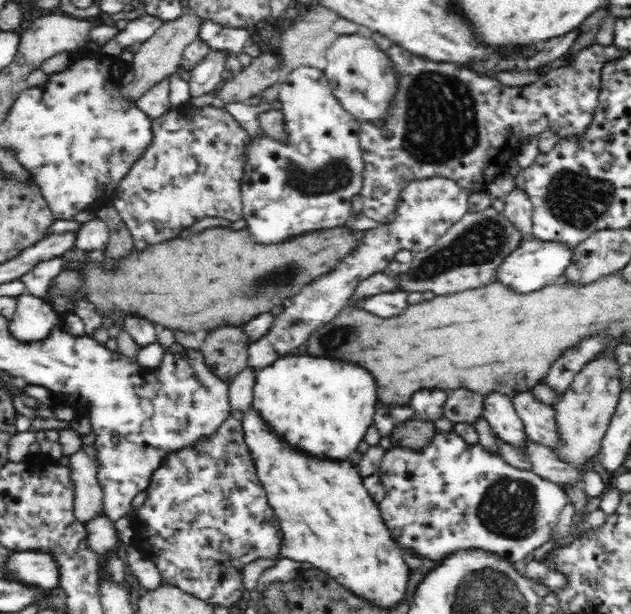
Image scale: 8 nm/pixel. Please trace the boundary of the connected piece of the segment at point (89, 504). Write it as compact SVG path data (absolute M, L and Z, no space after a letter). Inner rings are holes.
M94 444L82 446L76 453L69 455L69 468L76 488L76 517L85 523L100 517L104 513L104 492L98 477L98 448Z

